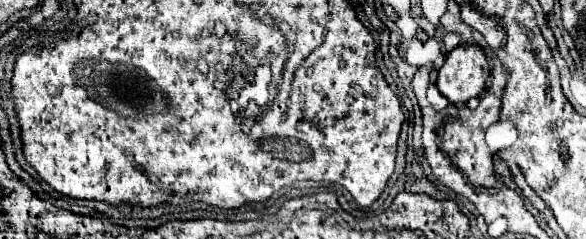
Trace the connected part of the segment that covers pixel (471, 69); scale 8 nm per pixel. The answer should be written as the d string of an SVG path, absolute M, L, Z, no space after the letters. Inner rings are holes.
M458 45L446 55L446 63L440 67L436 87L454 105L464 105L472 97L480 97L486 89L490 75L488 57L478 45Z

